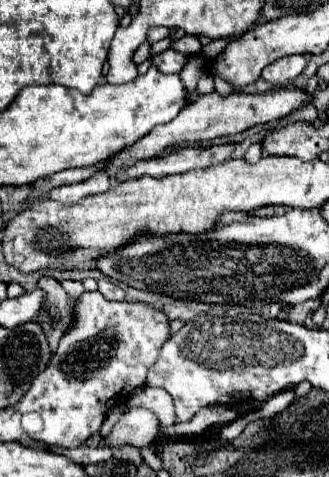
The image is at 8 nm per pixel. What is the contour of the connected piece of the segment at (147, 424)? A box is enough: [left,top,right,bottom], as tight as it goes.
[105,408,159,446]

